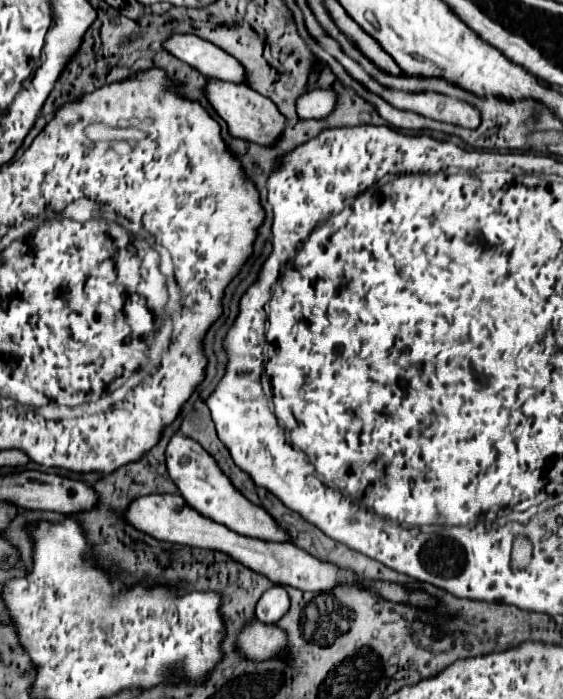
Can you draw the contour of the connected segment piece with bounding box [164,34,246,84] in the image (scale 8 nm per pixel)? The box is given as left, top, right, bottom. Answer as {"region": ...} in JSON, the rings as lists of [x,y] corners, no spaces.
{"region":[[[174,34],[170,42],[164,42],[164,46],[176,58],[198,68],[206,78],[246,84],[246,70],[242,64],[208,40],[202,40],[194,34]]]}

